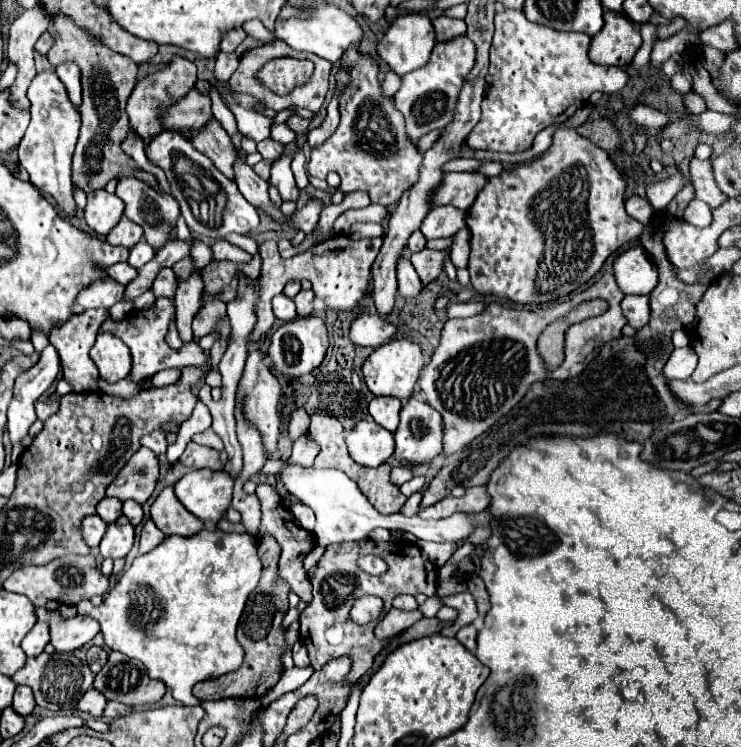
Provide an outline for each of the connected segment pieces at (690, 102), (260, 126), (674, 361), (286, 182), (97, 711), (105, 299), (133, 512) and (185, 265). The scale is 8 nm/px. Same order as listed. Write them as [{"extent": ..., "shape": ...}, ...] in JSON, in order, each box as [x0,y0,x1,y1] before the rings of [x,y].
[{"extent":[684,91,706,113],"shape":[[[690,91],[690,93],[686,95],[684,105],[688,107],[690,113],[702,113],[702,111],[706,111],[706,103],[704,103],[704,99],[702,99],[700,95],[696,95],[694,91]]]},{"extent":[220,87,272,143],"shape":[[[222,87],[220,97],[222,97],[224,105],[234,113],[236,123],[238,123],[238,131],[240,131],[244,137],[248,137],[248,139],[252,139],[252,141],[256,141],[256,143],[260,143],[262,139],[270,137],[272,121],[270,121],[268,117],[256,113],[254,109],[244,109],[244,107],[240,107],[238,101],[228,93],[226,87]]]},{"extent":[664,345,698,379],"shape":[[[690,345],[682,349],[674,349],[664,367],[664,375],[668,379],[688,379],[696,369],[696,361],[698,361],[698,355]]]},{"extent":[270,155,298,201],"shape":[[[282,155],[272,165],[272,179],[270,179],[270,183],[274,187],[278,187],[278,191],[280,191],[284,201],[296,201],[298,199],[298,189],[296,189],[294,175],[292,175],[292,169],[290,169],[292,159],[294,159],[292,155]]]},{"extent":[76,689,106,717],"shape":[[[88,689],[88,693],[84,697],[80,697],[80,703],[76,703],[78,711],[90,713],[94,717],[102,717],[104,707],[106,707],[106,697],[100,695],[100,691],[96,691],[96,689]]]},{"extent":[76,277,124,309],"shape":[[[110,277],[104,279],[96,279],[96,283],[90,283],[88,287],[84,287],[84,291],[78,293],[76,303],[80,303],[84,309],[92,309],[92,307],[112,307],[114,303],[118,303],[124,295],[124,285],[116,283]]]},{"extent":[124,501,144,527],"shape":[[[124,501],[124,515],[130,519],[130,523],[136,527],[136,525],[140,525],[142,523],[142,517],[144,517],[144,513],[142,513],[142,505],[140,503],[136,503],[136,501]]]},{"extent":[174,257,194,277],"shape":[[[186,257],[186,259],[182,259],[182,261],[178,261],[174,267],[174,273],[178,275],[178,277],[188,277],[190,275],[190,271],[194,271],[194,263],[192,263],[192,259],[190,257]]]}]

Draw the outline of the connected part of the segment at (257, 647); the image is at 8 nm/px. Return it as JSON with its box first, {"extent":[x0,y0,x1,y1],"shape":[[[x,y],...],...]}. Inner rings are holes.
{"extent":[194,535,290,701],"shape":[[[264,535],[264,539],[256,539],[256,551],[258,557],[262,561],[262,577],[258,587],[250,593],[246,609],[242,613],[240,625],[238,625],[238,643],[244,647],[246,651],[246,659],[244,659],[244,667],[240,667],[238,671],[224,675],[220,679],[214,681],[206,681],[206,683],[198,683],[194,687],[194,695],[200,701],[208,701],[208,697],[212,701],[220,701],[220,699],[228,699],[228,697],[260,697],[266,691],[270,691],[276,681],[282,675],[282,655],[286,653],[286,631],[282,627],[282,619],[288,613],[288,593],[290,587],[286,581],[282,581],[278,577],[278,561],[280,561],[280,545],[276,543],[276,539],[272,539],[270,535]]]}

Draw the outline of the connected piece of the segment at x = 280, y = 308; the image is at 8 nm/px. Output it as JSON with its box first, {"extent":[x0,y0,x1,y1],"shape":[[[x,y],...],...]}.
{"extent":[272,295,296,321],"shape":[[[276,295],[272,299],[272,309],[274,309],[274,315],[276,319],[282,319],[282,321],[292,321],[296,319],[296,307],[294,307],[294,301],[286,295]]]}

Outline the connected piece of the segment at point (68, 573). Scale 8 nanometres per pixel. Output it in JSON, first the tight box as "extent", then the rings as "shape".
{"extent":[2,555,110,607],"shape":[[[64,555],[64,559],[54,559],[46,565],[20,567],[20,571],[14,571],[2,587],[6,591],[26,595],[36,607],[44,607],[50,599],[66,605],[76,605],[94,595],[104,595],[108,591],[108,585],[110,579],[96,567],[96,559],[92,555]]]}

